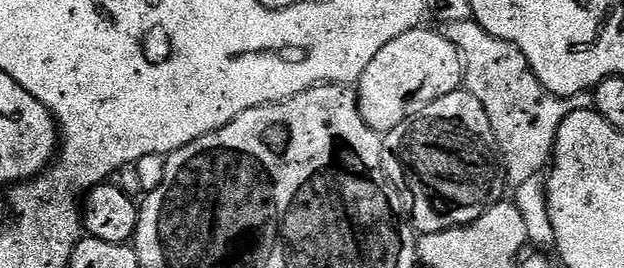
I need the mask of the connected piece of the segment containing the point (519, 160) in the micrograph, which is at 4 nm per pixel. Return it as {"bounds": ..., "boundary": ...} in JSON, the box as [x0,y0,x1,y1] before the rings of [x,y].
{"bounds":[446,18,574,246],"boundary":[[[475,18],[447,25],[446,35],[463,56],[465,65],[463,87],[488,111],[490,124],[494,126],[500,155],[504,157],[504,174],[509,185],[515,186],[514,203],[526,222],[526,234],[536,246],[556,244],[554,226],[548,209],[548,180],[536,176],[553,159],[564,119],[574,110],[571,99],[547,92],[534,74],[526,54],[510,42],[506,42],[482,27]]]}

